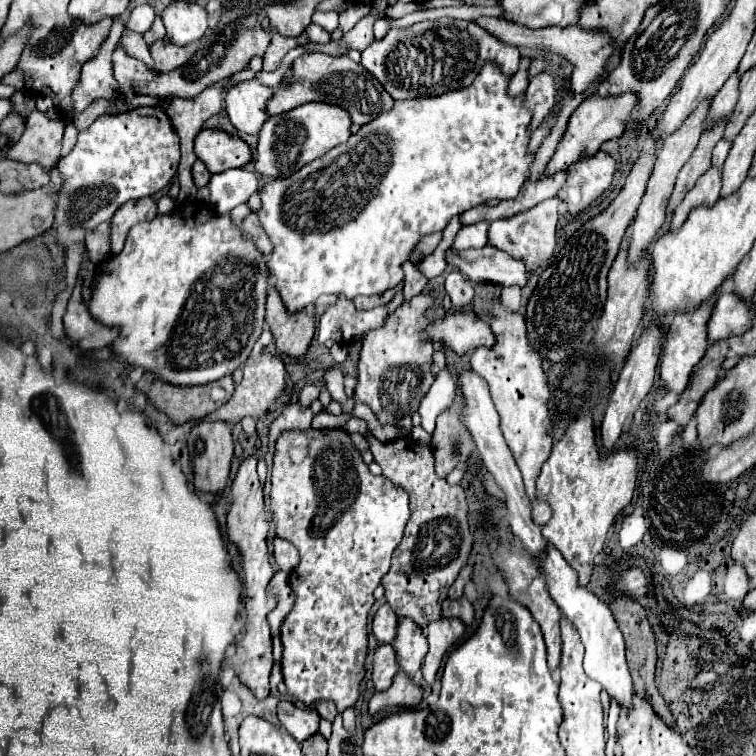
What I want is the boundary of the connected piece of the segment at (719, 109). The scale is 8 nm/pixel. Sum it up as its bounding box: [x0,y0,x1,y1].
[706,73,740,129]

